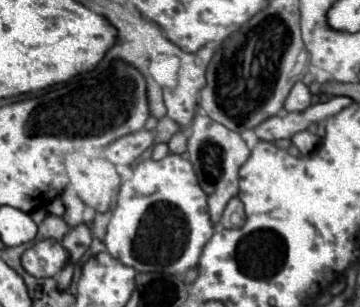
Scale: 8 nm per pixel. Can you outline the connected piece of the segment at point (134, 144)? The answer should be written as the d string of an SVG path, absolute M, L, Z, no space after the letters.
M138 130L134 134L122 136L120 140L112 142L104 148L102 156L112 164L134 164L150 146L154 144L154 132Z

